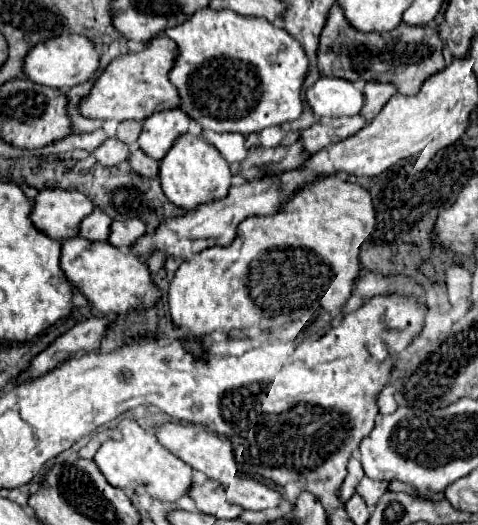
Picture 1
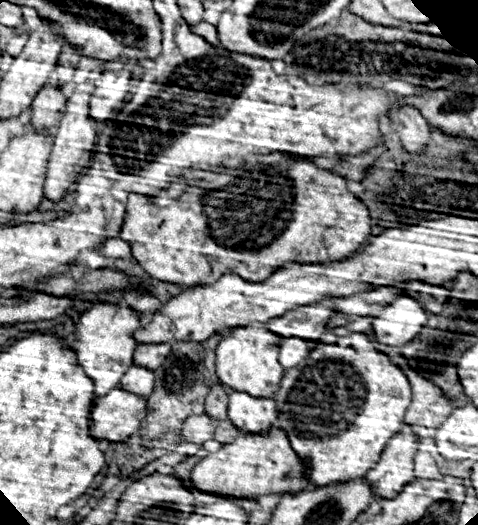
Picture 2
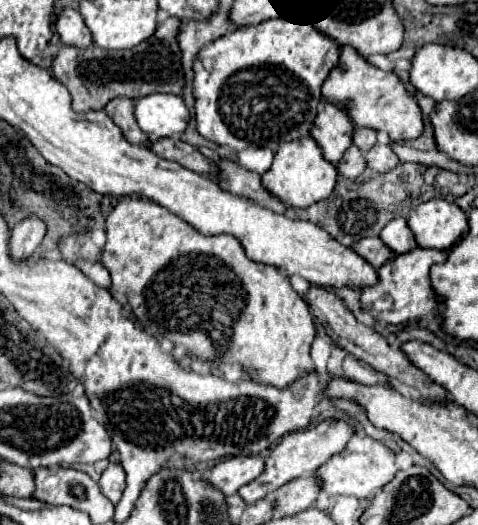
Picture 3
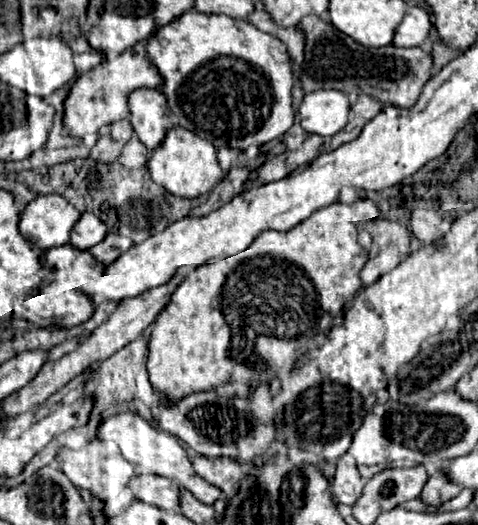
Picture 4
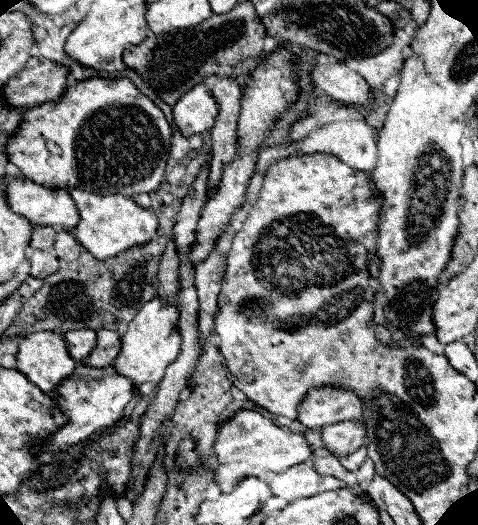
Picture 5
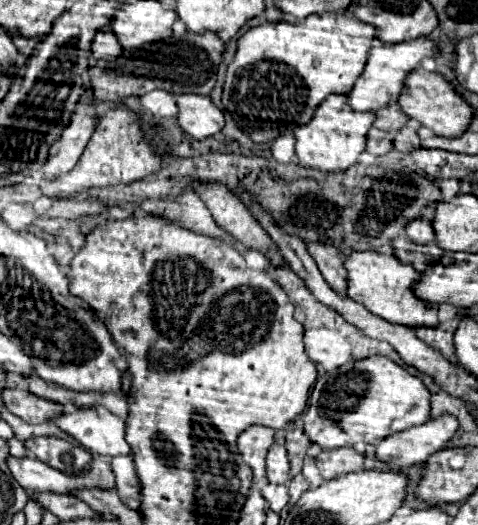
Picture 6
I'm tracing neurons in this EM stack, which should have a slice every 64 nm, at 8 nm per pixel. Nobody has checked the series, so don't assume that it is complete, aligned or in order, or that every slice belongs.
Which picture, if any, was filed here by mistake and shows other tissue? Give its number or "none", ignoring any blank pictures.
none

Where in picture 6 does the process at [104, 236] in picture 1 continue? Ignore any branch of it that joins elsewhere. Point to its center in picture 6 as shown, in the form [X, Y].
[421, 230]

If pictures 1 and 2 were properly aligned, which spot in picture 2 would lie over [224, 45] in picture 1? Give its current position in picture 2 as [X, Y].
[353, 431]

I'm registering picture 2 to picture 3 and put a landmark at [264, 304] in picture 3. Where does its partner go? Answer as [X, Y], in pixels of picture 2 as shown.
[193, 247]

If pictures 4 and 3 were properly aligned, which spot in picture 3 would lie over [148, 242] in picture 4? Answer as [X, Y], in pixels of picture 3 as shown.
[343, 246]

